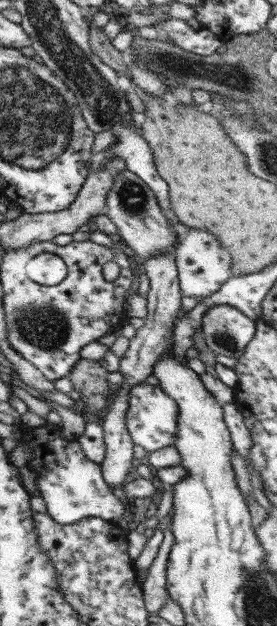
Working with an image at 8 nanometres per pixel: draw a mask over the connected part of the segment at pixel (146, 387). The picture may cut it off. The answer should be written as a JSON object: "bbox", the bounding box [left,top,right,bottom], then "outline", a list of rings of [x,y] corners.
{"bbox":[126,382,178,453],"outline":[[[146,382],[132,387],[128,400],[126,427],[133,444],[142,446],[148,453],[160,448],[174,447],[178,438],[178,403],[160,386],[152,386]]]}

